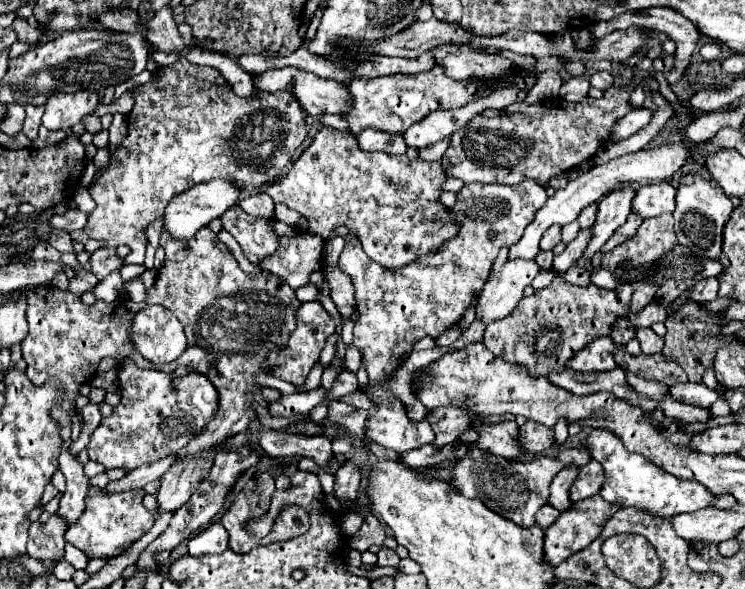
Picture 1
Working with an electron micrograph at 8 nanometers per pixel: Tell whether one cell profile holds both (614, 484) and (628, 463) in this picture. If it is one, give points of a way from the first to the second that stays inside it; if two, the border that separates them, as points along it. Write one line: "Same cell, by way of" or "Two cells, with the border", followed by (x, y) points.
Same cell, by way of (622, 483)

